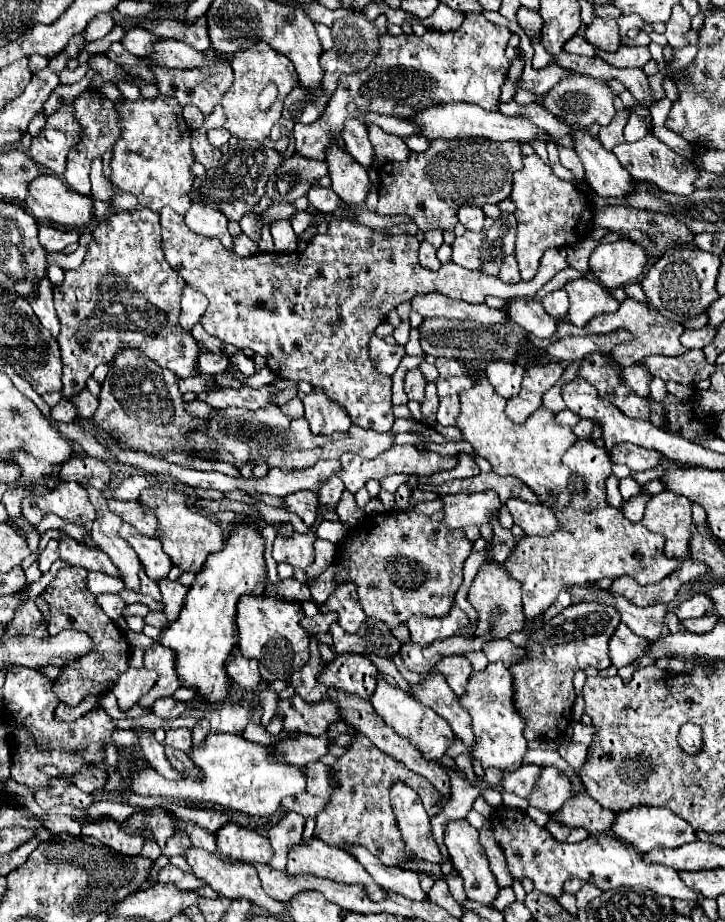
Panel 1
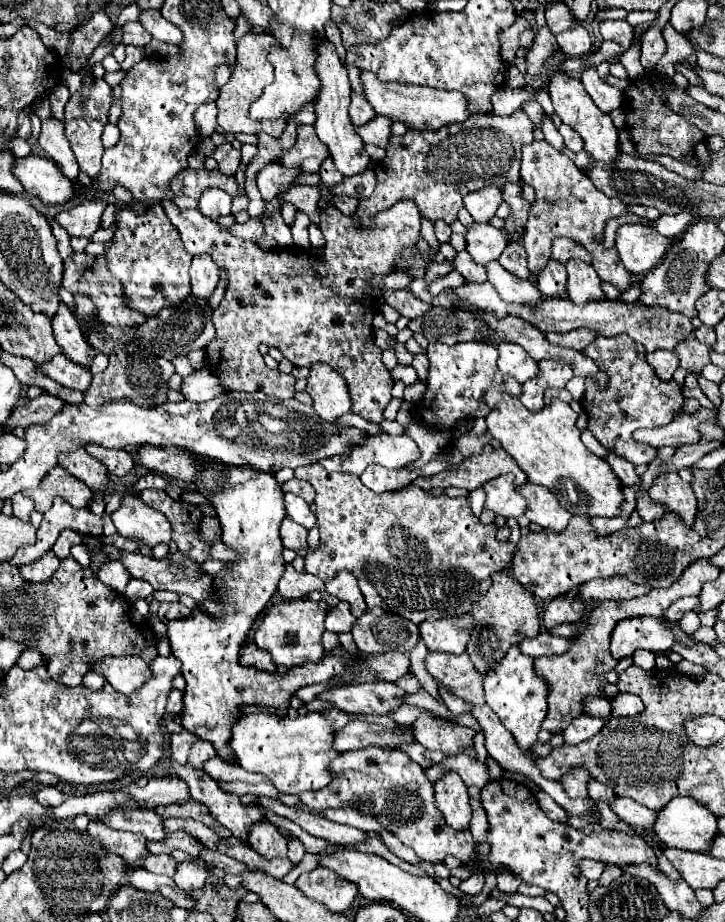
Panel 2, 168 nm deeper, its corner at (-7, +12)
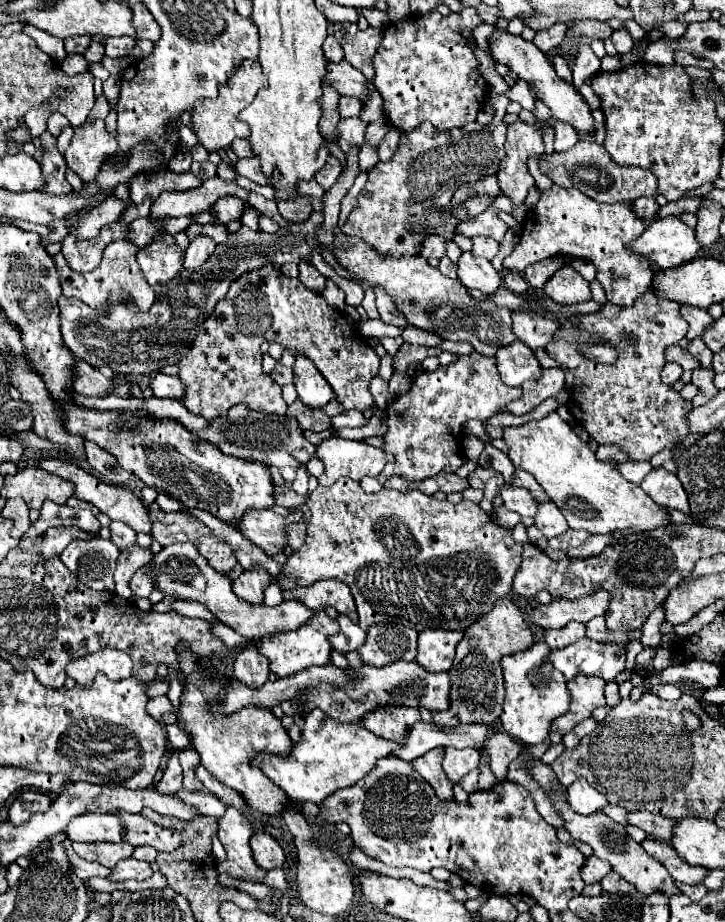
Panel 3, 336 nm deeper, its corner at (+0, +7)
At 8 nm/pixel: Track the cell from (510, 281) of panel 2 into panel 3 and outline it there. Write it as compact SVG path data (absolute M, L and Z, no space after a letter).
M463 253L457 261L457 279L467 289L479 289L483 293L495 293L501 287L501 275L493 269L489 259L473 257L471 253Z

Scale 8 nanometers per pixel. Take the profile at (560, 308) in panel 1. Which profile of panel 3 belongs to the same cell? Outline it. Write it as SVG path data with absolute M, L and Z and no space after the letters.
M549 257L549 259L541 259L539 263L533 263L529 265L525 271L523 271L523 277L529 281L531 287L535 289L543 289L543 285L547 283L547 279L563 267L563 257Z

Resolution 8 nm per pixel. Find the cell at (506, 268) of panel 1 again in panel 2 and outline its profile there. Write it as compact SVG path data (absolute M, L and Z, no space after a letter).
M510 242L506 246L506 250L502 252L502 256L498 258L498 262L508 270L512 272L514 276L518 278L530 278L530 272L528 272L528 266L526 266L526 250L522 246L522 242Z

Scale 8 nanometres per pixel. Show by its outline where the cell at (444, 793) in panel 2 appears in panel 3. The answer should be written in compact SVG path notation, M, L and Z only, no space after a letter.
M435 747L433 751L415 759L411 765L423 779L427 779L427 783L435 789L439 799L453 801L453 783L449 783L447 775L443 773L443 767L441 767L443 753L445 753L445 747Z

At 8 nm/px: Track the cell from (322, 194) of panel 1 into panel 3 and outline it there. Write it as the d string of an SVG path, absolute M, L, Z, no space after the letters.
M329 155L329 161L327 161L327 165L317 173L317 177L315 177L315 181L327 191L327 189L331 189L331 185L335 183L335 179L341 175L341 163L339 163L339 159L337 157L333 157L333 155Z

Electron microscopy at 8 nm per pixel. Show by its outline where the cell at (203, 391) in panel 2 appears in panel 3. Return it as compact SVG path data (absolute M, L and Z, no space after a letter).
M151 371L149 373L151 381L149 381L149 387L153 389L155 397L167 397L167 399L181 399L181 391L185 391L183 383L173 377L173 375L165 375L165 373L155 373Z

